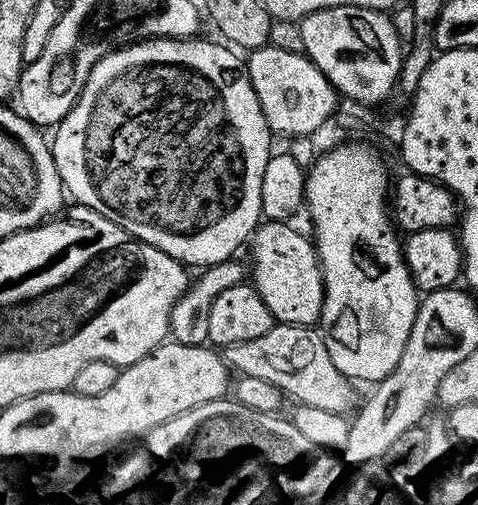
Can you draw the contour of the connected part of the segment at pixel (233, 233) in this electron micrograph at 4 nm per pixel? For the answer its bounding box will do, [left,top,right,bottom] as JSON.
[52,36,272,268]

